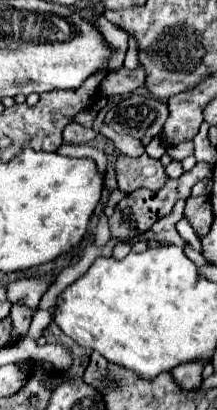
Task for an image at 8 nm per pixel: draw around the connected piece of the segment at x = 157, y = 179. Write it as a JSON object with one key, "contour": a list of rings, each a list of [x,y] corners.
{"contour":[[[146,153],[140,157],[120,155],[116,163],[116,177],[118,177],[118,189],[122,193],[130,193],[140,187],[158,191],[168,180],[160,159],[152,159]]]}

